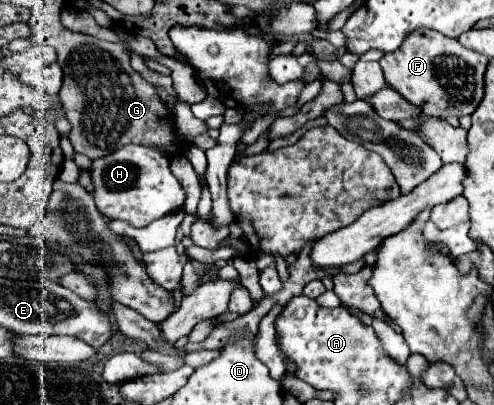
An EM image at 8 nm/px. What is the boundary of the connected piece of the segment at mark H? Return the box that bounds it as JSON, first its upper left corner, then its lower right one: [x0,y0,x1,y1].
[89,145,185,227]

